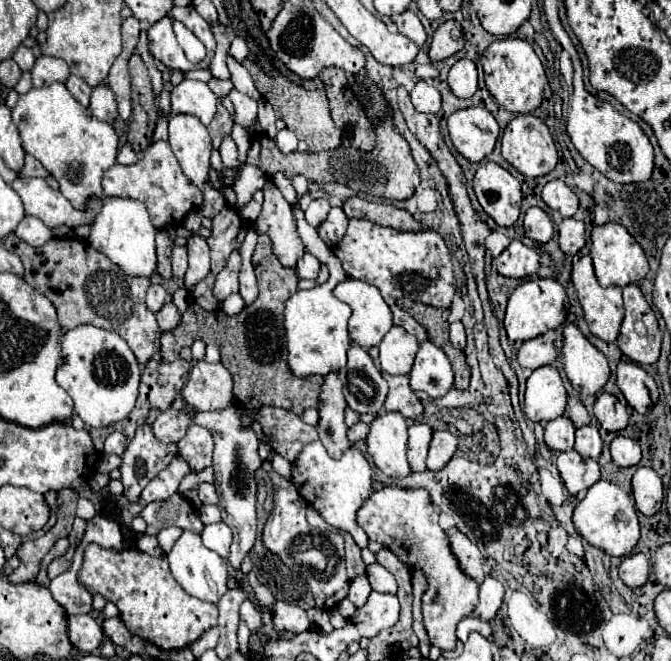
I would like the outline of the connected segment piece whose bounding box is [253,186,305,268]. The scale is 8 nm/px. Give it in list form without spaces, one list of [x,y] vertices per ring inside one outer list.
[[[263,186],[263,194],[263,210],[253,222],[253,228],[257,234],[267,234],[271,238],[273,252],[285,268],[295,268],[305,248],[295,230],[293,208],[275,186]]]

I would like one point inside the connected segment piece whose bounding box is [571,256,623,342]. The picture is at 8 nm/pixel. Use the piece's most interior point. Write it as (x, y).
(603, 307)

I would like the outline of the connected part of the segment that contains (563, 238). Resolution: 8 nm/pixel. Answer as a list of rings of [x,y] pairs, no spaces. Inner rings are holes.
[[[563,218],[561,220],[559,246],[565,254],[577,254],[585,246],[585,228],[579,218]]]

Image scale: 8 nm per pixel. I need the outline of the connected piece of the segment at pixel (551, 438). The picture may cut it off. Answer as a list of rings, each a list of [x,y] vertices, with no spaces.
[[[559,416],[551,422],[547,422],[545,426],[545,444],[555,450],[555,452],[563,452],[563,450],[571,450],[573,448],[573,422],[567,416]]]

